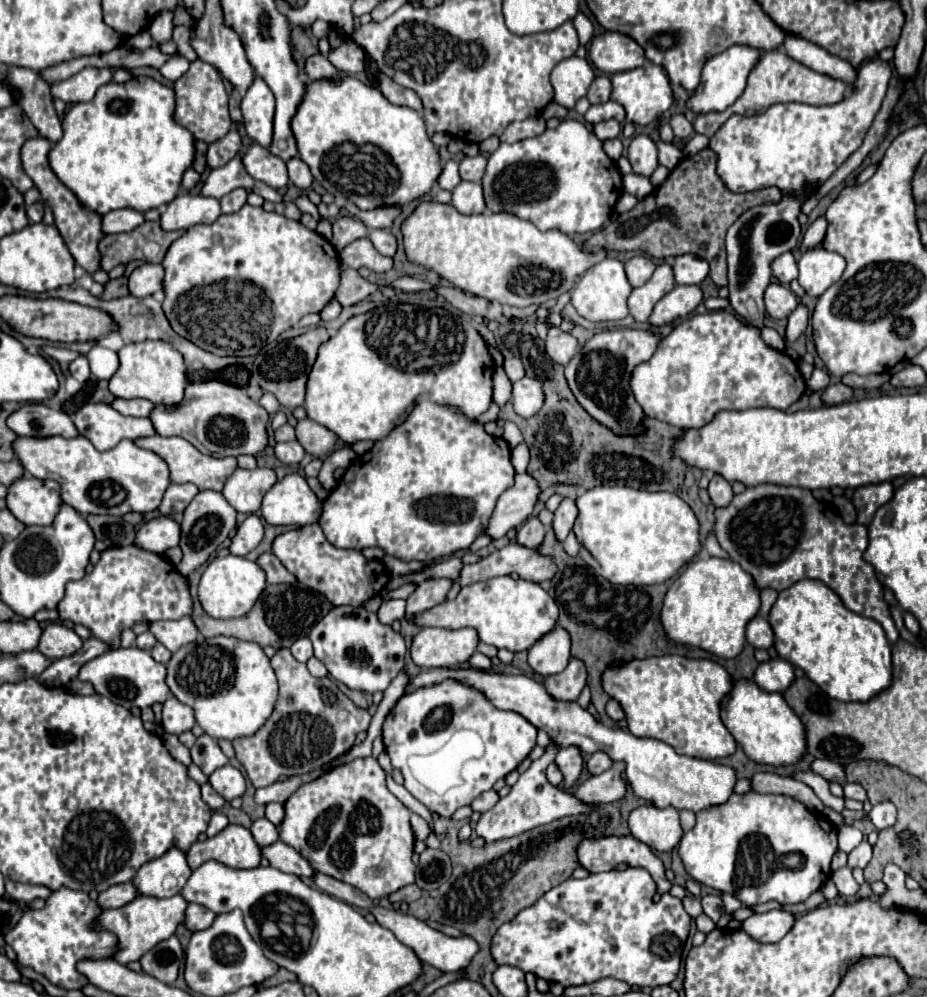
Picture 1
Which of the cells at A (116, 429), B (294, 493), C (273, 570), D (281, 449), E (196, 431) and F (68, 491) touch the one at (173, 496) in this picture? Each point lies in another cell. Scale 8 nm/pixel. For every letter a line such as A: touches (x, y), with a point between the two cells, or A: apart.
A: apart
B: apart
C: apart
D: apart
E: apart
F: touches (163, 496)

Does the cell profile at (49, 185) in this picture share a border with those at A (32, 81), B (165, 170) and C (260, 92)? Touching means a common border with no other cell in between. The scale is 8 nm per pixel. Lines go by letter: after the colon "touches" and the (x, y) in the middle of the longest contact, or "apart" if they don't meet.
A: touches (46, 139)
B: touches (68, 187)
C: apart

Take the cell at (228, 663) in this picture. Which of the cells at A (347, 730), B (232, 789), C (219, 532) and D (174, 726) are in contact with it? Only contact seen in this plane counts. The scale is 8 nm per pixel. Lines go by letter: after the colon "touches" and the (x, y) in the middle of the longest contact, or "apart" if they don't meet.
A: touches (273, 708)
B: apart
C: apart
D: touches (186, 705)

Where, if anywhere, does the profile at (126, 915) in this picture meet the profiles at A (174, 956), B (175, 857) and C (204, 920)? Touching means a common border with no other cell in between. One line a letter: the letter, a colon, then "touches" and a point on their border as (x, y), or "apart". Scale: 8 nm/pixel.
A: touches (155, 945)
B: touches (158, 897)
C: touches (185, 912)

